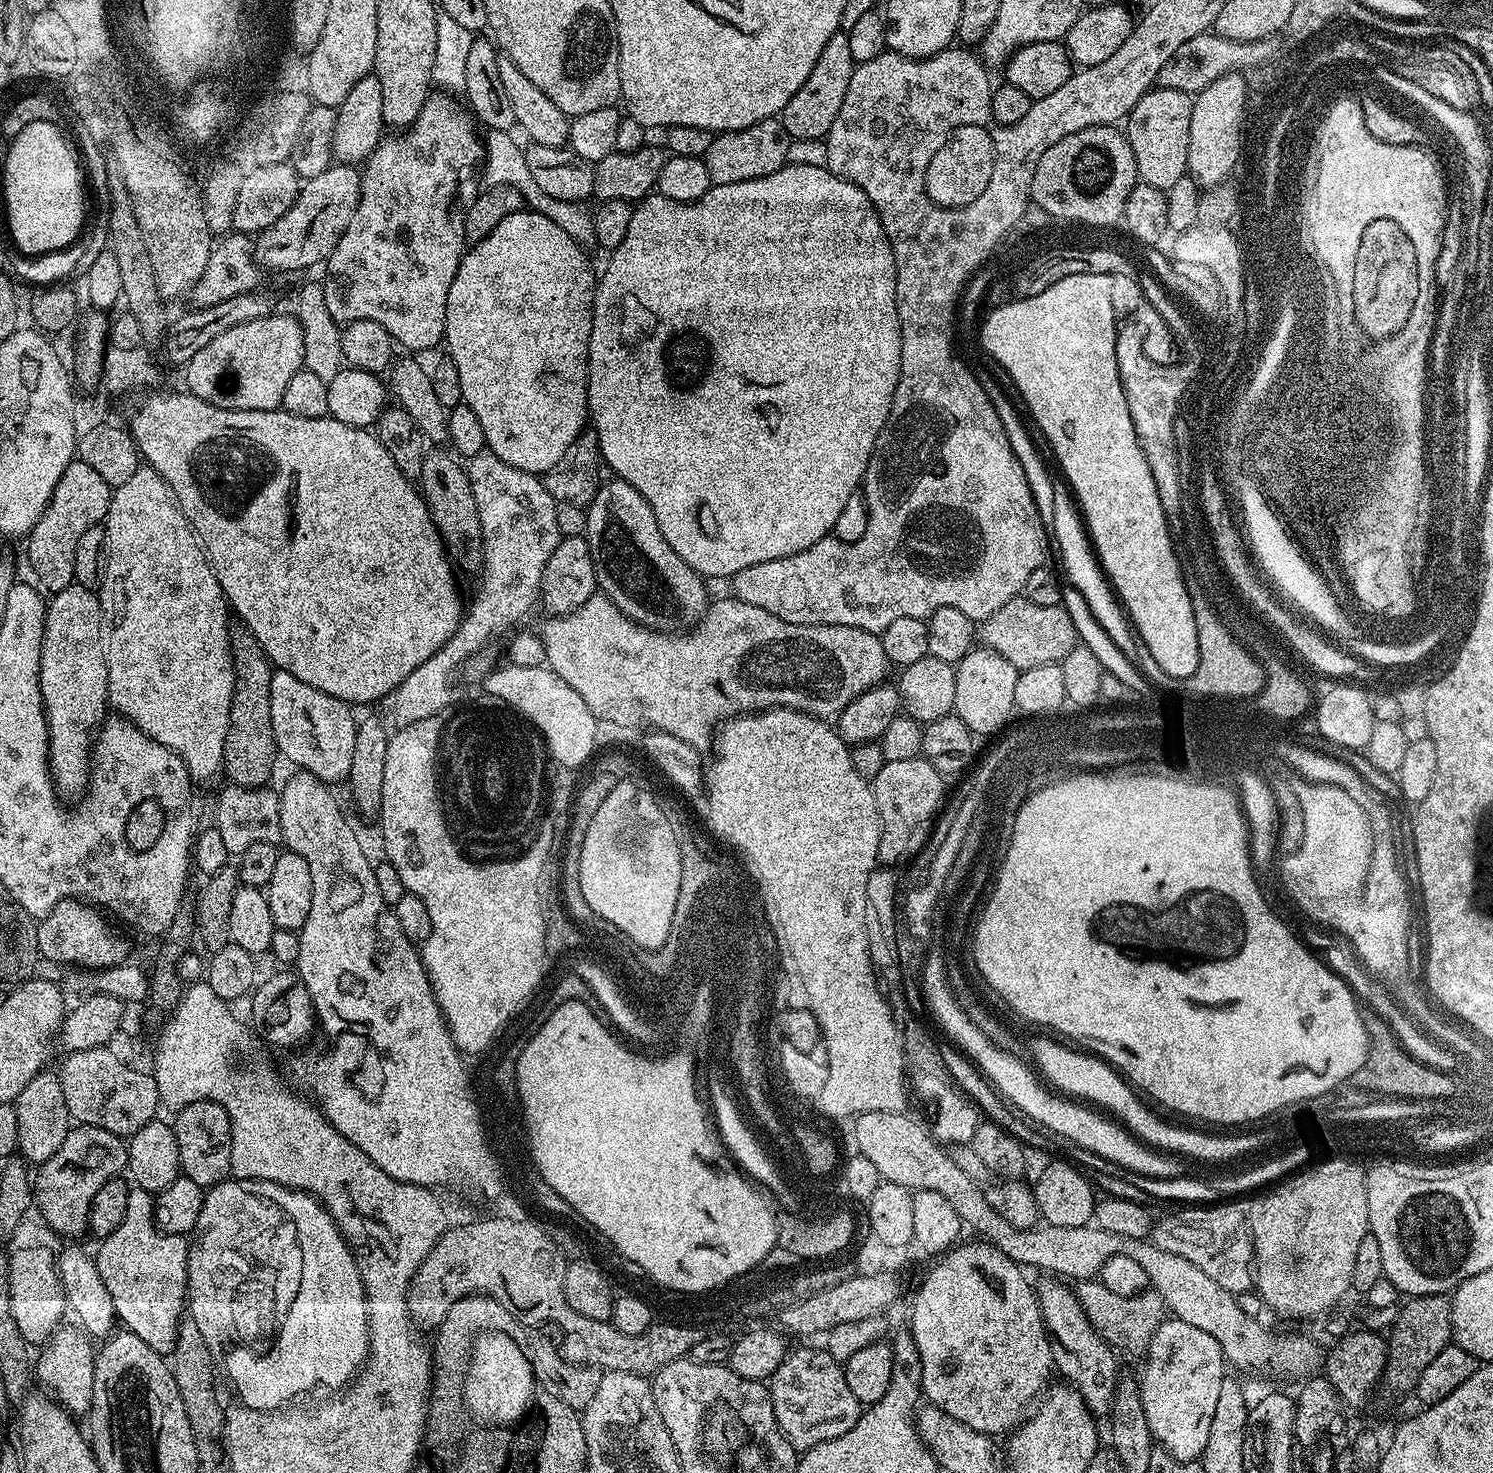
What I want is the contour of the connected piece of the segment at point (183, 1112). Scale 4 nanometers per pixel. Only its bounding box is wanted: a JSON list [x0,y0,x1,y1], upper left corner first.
[172,1100,232,1190]

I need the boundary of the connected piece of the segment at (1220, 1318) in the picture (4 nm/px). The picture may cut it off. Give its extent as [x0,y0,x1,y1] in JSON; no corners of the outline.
[854,1112,1316,1376]

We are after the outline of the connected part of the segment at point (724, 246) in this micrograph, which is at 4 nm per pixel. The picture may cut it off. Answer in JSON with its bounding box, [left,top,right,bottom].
[588,164,900,576]

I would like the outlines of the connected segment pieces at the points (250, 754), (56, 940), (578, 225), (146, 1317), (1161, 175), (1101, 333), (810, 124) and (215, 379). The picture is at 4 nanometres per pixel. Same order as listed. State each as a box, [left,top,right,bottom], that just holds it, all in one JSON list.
[[223,622,278,788],[36,899,128,970],[483,131,595,246],[94,1186,189,1357],[1126,87,1193,190],[984,273,1198,682],[782,30,857,140],[183,314,304,409]]

